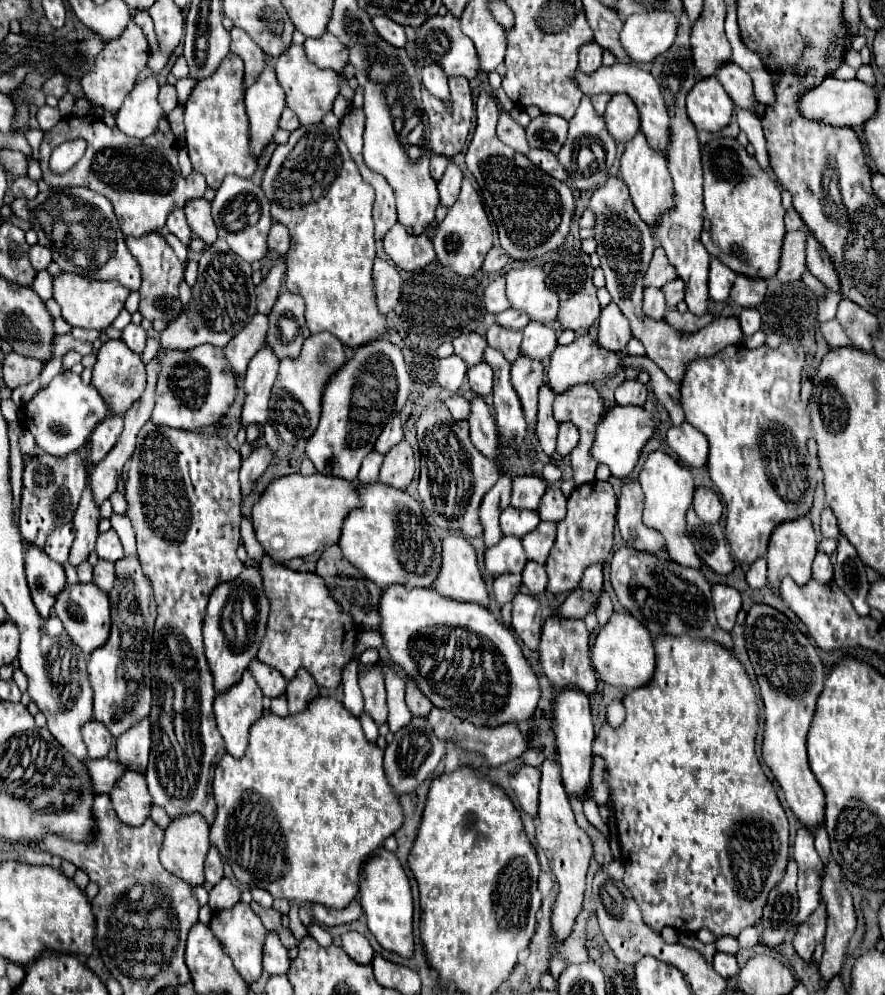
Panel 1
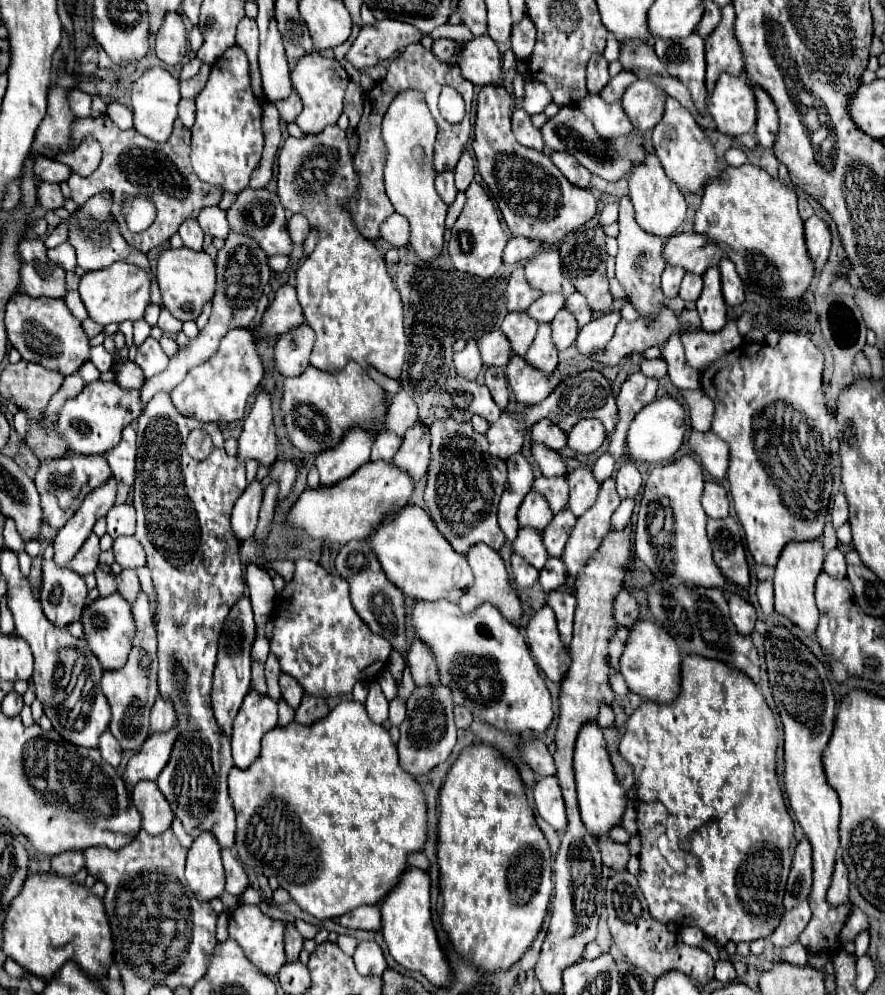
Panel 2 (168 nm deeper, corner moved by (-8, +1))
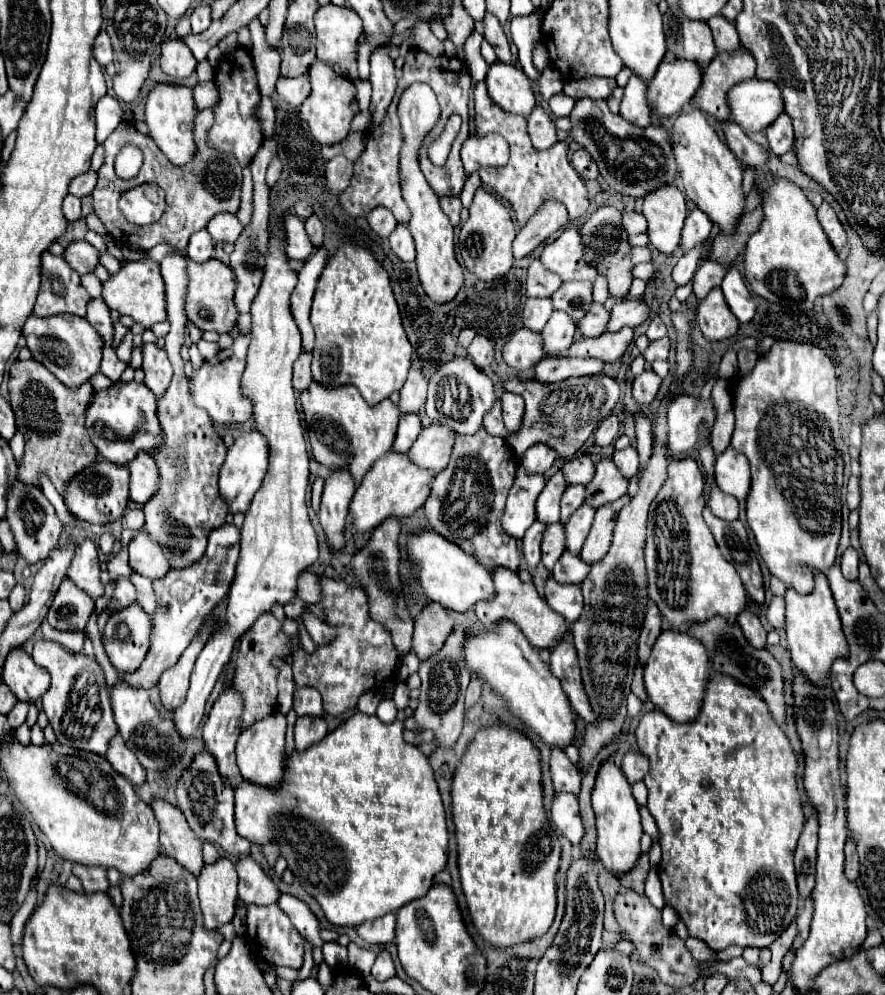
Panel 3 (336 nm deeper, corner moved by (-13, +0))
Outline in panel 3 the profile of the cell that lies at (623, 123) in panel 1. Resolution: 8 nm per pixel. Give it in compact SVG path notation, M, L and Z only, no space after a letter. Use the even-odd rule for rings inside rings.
M693 60L661 62L655 78L647 86L651 106L661 116L679 112L695 96L703 82L703 70Z

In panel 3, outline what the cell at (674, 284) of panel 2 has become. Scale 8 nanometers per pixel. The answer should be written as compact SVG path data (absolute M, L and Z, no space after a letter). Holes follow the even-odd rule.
M691 248L687 254L683 254L679 258L679 262L675 264L673 268L673 280L681 286L681 284L687 284L695 272L695 266L697 266L697 260L701 256L701 250L699 248Z

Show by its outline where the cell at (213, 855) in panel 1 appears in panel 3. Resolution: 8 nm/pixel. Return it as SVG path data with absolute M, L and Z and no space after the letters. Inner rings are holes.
M241 858L237 862L237 872L239 872L239 898L245 904L257 906L277 904L281 896L279 884L275 884L275 880L267 876L253 858Z

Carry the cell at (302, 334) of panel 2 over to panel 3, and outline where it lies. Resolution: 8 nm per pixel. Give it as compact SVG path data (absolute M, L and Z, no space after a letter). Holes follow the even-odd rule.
M303 352L297 358L297 362L293 364L293 388L295 388L295 392L303 392L313 382L309 366L311 366L311 354Z

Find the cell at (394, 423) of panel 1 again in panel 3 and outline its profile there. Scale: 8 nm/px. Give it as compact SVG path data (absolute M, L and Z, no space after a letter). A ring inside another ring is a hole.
M411 368L409 376L401 388L401 412L419 412L423 406L423 398L427 394L427 378L421 374L419 368Z

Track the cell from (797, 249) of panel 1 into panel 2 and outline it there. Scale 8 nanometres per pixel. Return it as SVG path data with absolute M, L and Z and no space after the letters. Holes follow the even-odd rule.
M812 215L806 223L804 223L804 235L806 235L806 249L808 249L808 257L814 263L816 271L822 269L822 265L828 259L828 251L830 251L830 229L828 225Z

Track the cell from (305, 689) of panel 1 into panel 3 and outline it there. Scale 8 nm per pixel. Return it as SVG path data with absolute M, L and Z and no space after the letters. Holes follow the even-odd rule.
M307 716L297 718L297 724L295 724L297 752L305 752L309 746L317 744L325 736L327 736L327 724L323 718L307 718Z

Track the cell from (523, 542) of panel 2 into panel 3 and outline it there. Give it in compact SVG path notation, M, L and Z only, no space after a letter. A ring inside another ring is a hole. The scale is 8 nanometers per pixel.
M561 522L549 524L541 544L541 560L547 570L555 564L555 560L565 552L565 526Z

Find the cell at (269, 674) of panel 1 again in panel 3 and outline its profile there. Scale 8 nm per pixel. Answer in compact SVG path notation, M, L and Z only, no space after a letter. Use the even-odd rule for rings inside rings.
M307 686L297 688L297 690L295 690L295 704L293 704L293 710L297 712L297 716L321 718L321 716L323 716L321 694L319 694L317 690L307 688Z

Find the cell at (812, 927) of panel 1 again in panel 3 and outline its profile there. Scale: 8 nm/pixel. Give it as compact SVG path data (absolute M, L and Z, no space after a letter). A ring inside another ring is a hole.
M851 836L847 838L847 844L845 844L845 874L851 880L859 876L859 856L855 850L855 840Z

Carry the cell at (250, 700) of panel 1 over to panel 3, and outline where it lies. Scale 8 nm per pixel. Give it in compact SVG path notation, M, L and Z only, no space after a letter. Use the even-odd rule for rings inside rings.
M275 712L259 722L255 722L247 732L239 736L237 742L237 766L241 770L243 780L265 786L265 788L277 788L283 782L285 772L285 728L287 720L283 714Z

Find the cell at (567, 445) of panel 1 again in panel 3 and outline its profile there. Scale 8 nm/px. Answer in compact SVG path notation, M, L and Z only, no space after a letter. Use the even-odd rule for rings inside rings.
M611 414L599 424L599 428L595 432L595 444L609 446L613 442L613 438L617 438L617 432L619 432L619 420L615 414Z

